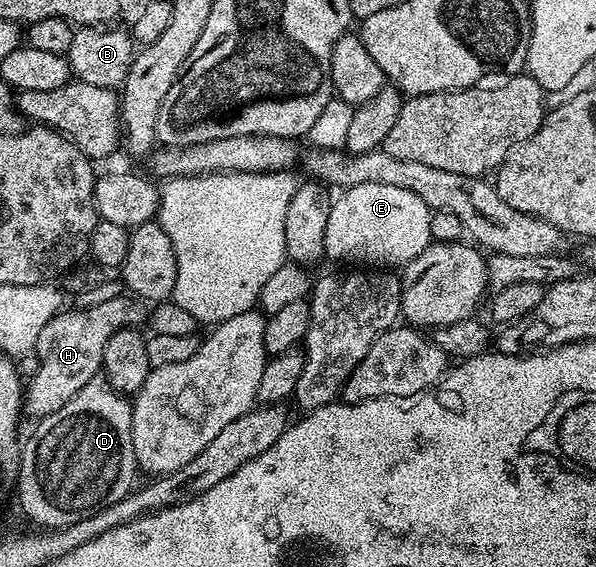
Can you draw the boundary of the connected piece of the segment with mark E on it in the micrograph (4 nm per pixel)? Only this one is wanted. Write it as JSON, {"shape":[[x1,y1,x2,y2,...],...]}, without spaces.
{"shape":[[360,183,333,200,326,223,325,256,364,267,402,267,431,244,432,210,418,195,386,183]]}

